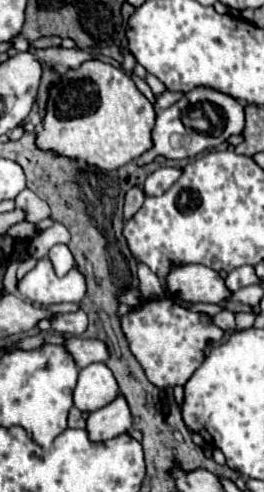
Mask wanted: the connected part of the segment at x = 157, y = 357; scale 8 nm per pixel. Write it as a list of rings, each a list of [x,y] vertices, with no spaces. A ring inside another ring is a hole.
[[[168,299],[150,301],[138,307],[136,313],[122,317],[122,329],[130,343],[132,353],[144,367],[148,379],[158,387],[174,387],[184,385],[190,375],[204,361],[204,347],[210,341],[220,341],[225,332],[210,323],[208,315],[192,313],[182,307],[176,307]]]

